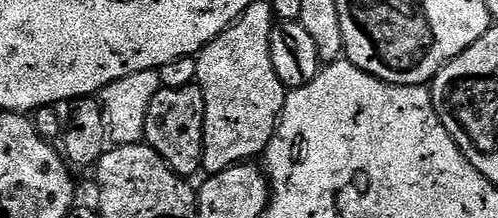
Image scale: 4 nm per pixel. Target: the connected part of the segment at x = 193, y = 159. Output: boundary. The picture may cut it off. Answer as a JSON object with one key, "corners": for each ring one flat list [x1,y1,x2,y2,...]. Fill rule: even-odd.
{"corners":[[193,83,177,89,162,89,146,111,144,141,162,155,162,159,179,177,192,179,204,164,204,96,199,84]]}

